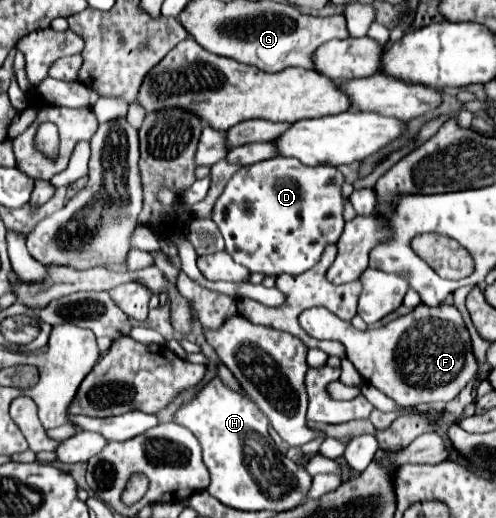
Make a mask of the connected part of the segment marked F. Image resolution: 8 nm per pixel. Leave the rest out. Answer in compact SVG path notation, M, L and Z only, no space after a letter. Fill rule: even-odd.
M420 303L408 315L368 331L354 329L324 307L306 309L298 321L310 337L340 341L356 371L398 407L452 401L472 379L476 379L480 369L464 319L460 311L448 303L436 307Z

